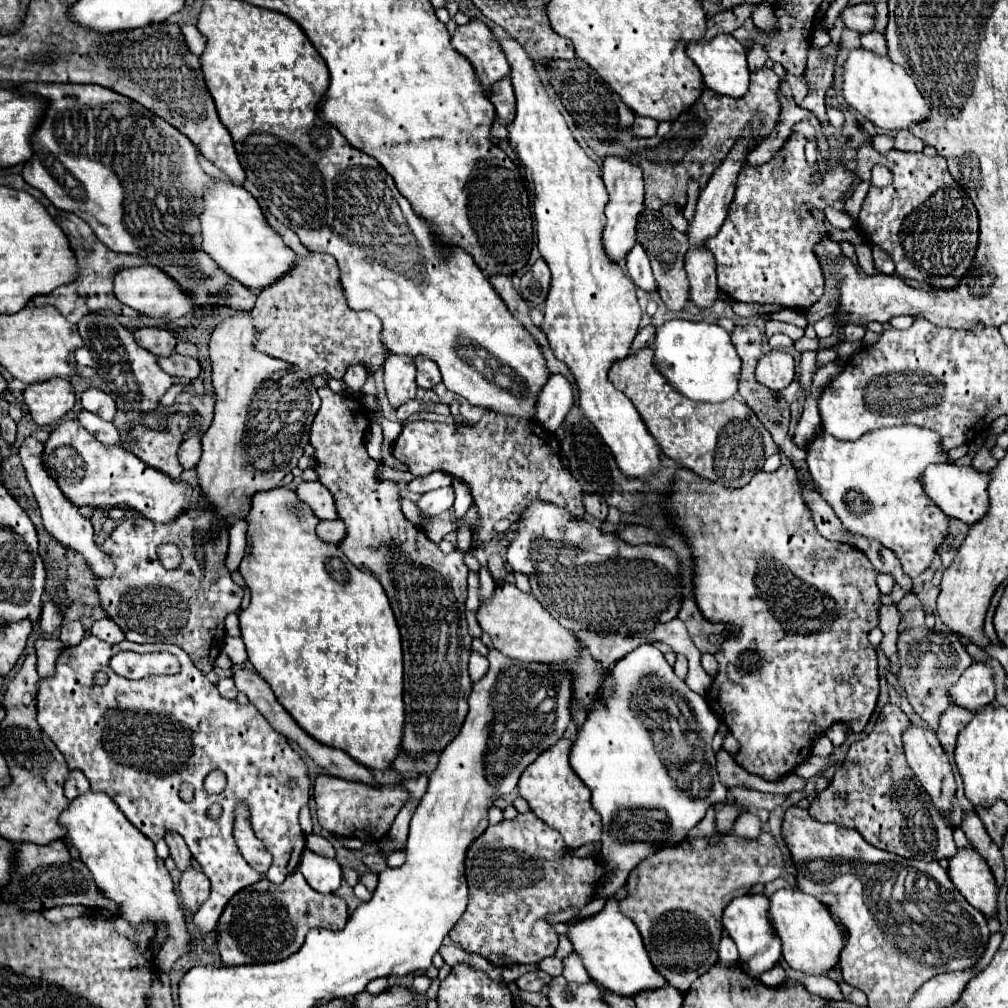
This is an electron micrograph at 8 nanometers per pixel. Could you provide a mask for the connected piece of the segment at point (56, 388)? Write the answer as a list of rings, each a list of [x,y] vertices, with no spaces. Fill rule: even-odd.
[[[51,379],[29,385],[23,399],[37,425],[51,425],[67,415],[75,405],[75,391],[67,379]]]

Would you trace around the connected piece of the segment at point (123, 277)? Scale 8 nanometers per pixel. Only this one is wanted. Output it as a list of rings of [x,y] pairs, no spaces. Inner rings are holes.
[[[151,265],[121,269],[115,275],[115,295],[121,303],[133,307],[135,311],[139,311],[143,315],[161,317],[161,319],[169,319],[169,321],[179,319],[183,315],[191,315],[195,311],[193,295],[187,295],[187,291],[183,291],[183,287],[179,287],[179,283],[175,283],[175,279],[171,279],[169,275],[163,275],[163,271],[159,271],[157,267],[151,267]]]

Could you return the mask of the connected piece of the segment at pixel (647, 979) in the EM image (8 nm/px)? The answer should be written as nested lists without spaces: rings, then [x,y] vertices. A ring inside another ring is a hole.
[[[625,889],[617,891],[615,897],[607,899],[601,913],[593,915],[589,919],[577,921],[573,925],[573,929],[569,929],[567,937],[573,943],[573,949],[583,957],[583,965],[597,985],[601,985],[607,991],[613,991],[617,995],[633,997],[639,991],[659,989],[669,983],[665,983],[663,975],[659,975],[655,971],[635,923],[631,923],[631,919],[621,915],[617,899],[623,895],[625,895]]]

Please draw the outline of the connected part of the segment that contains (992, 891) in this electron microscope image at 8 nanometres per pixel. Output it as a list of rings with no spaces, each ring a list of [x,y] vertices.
[[[971,845],[959,849],[955,857],[949,859],[947,867],[949,879],[957,891],[985,917],[997,913],[997,885],[979,851],[973,851]]]

